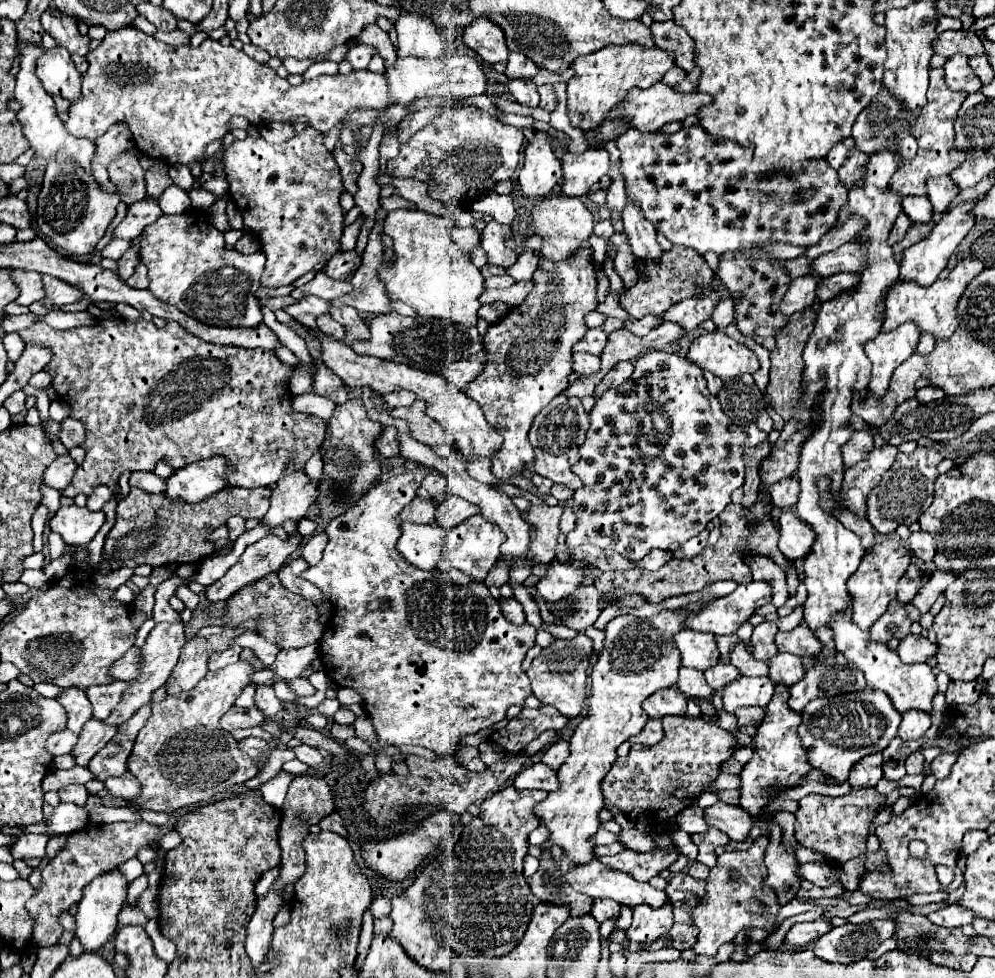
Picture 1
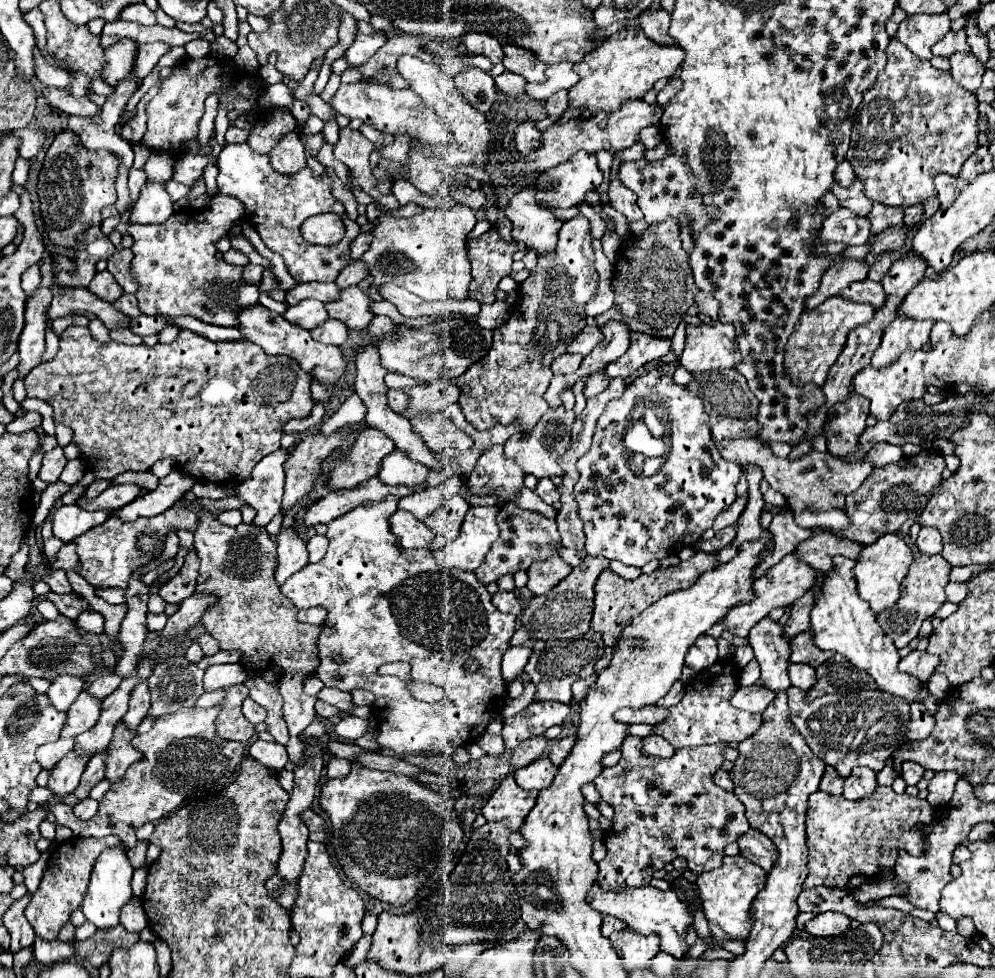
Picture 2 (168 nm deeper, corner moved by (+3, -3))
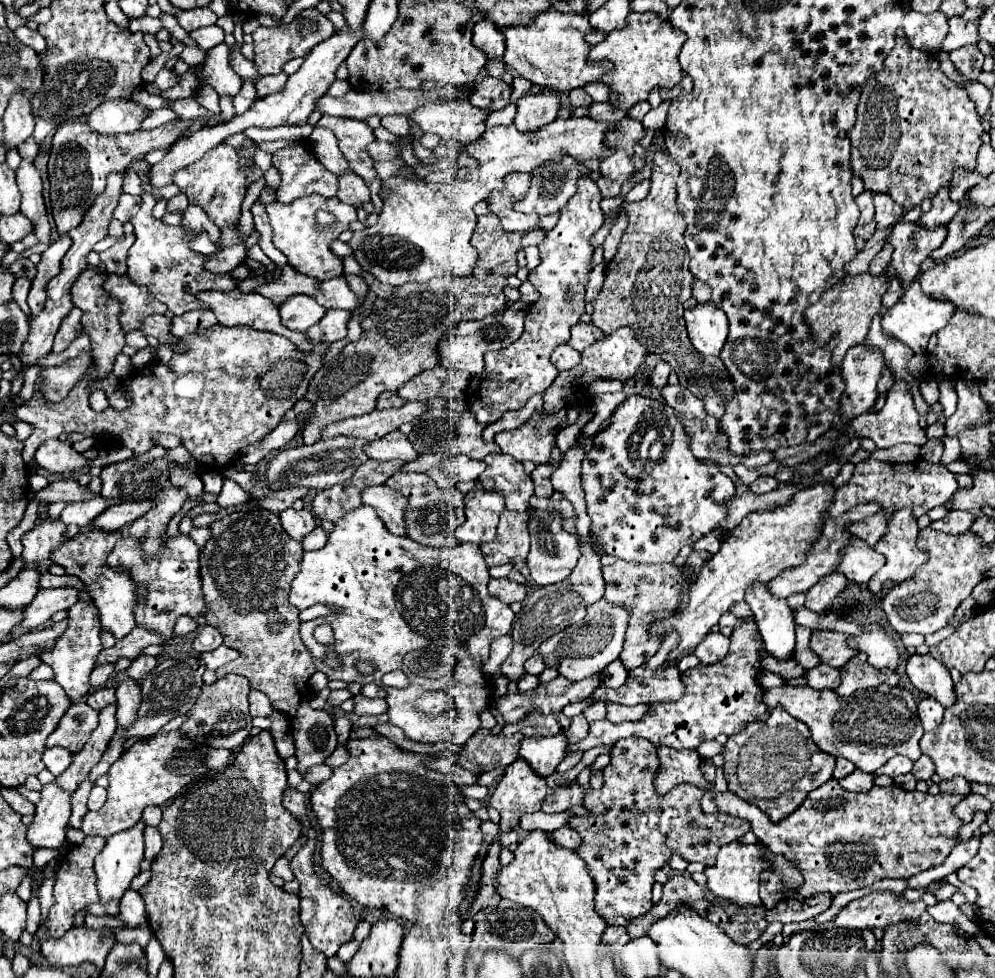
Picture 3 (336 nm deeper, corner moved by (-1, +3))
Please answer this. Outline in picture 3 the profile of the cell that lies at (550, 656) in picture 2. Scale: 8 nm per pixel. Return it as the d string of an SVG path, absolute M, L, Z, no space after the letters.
M603 597L587 607L587 615L583 617L583 621L573 623L565 631L559 631L551 639L543 641L543 647L539 647L539 653L545 657L547 667L555 667L561 675L565 675L571 681L581 681L587 675L595 675L595 671L605 669L611 661L619 659L623 651L629 617L631 617L631 611L625 605L609 603Z

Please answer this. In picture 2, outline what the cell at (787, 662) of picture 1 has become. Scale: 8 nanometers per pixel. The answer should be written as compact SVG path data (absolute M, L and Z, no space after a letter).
M789 663L789 679L793 687L807 691L815 685L815 669L807 663Z

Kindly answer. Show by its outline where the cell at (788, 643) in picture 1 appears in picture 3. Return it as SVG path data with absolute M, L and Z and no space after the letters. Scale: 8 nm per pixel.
M813 631L809 647L821 657L823 663L835 669L841 669L849 659L859 655L859 649L849 645L849 635L835 631Z

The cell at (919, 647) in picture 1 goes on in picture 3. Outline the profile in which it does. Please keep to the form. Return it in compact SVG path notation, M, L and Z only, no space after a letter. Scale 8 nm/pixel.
M913 655L907 661L907 675L921 693L933 697L943 707L955 705L955 683L947 667L931 655Z

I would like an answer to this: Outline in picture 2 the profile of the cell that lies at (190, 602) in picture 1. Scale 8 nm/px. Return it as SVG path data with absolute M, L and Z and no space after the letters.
M191 551L185 557L183 567L179 569L179 573L169 579L159 595L167 601L167 603L181 603L185 597L189 597L195 591L195 579L197 579L197 569L199 569L199 559L195 557L195 551Z

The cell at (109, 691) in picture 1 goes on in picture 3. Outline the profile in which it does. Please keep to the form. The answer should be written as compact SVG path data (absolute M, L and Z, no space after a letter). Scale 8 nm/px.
M85 701L73 703L59 721L57 729L47 737L47 747L63 747L71 753L83 749L97 725L97 713L85 705Z

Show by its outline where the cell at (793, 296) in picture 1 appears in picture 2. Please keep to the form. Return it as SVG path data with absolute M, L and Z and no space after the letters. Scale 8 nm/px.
M853 259L835 263L831 269L827 269L827 273L823 273L817 293L805 299L805 309L815 309L815 305L821 305L827 297L837 295L839 289L845 289L853 281L863 281L867 277L867 271L869 269L863 269L863 265Z

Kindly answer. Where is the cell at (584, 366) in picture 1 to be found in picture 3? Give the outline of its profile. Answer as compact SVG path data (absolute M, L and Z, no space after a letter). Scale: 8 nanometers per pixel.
M565 343L565 345L557 345L557 347L553 349L553 353L551 353L551 363L553 363L559 371L569 371L569 369L577 367L579 361L581 361L581 355L579 355L573 347L569 347L567 343Z

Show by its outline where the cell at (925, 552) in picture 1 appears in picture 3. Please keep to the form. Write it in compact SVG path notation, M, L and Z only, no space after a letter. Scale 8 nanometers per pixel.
M951 511L947 517L939 519L939 521L933 521L931 527L935 531L943 531L943 533L951 533L951 535L957 535L957 533L963 533L963 531L969 531L971 525L973 525L973 515L967 513L967 511Z

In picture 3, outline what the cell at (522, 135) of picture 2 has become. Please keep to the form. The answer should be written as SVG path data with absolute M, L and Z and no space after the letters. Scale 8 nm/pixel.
M531 93L517 99L515 127L519 131L537 131L559 115L561 101L555 93Z

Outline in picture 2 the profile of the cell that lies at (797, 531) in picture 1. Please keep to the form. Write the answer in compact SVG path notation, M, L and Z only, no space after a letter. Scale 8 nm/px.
M817 531L813 533L809 539L801 541L793 555L801 561L805 561L807 565L811 565L813 569L827 573L827 569L831 569L831 557L835 555L845 555L851 559L857 559L861 545L853 543L849 539L841 539L831 531Z

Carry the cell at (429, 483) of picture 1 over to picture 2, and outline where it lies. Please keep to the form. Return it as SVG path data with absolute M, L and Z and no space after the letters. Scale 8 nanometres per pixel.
M399 449L383 457L379 471L379 479L385 485L403 485L409 489L421 489L427 477L429 469L425 465L419 465L417 461L411 461L405 453L399 453Z

